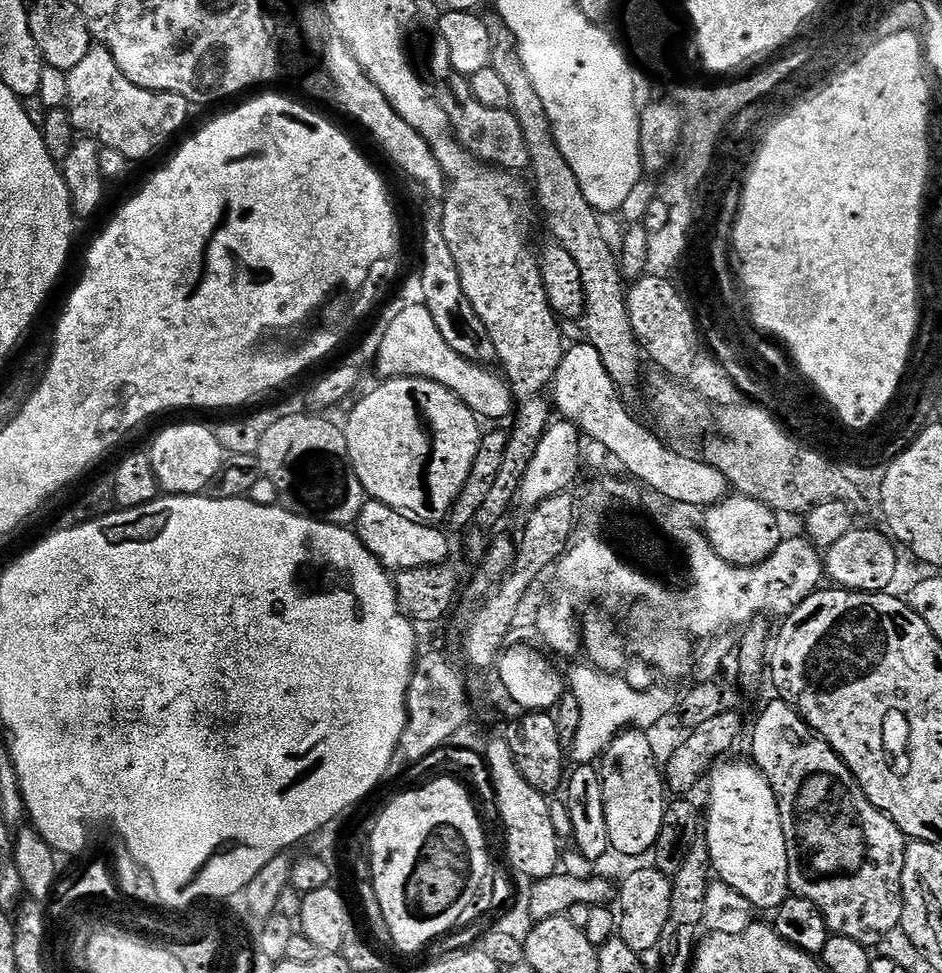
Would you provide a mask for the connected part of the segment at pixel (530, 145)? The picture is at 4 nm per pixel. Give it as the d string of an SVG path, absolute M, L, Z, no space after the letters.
M492 14L484 20L486 30L490 34L490 42L492 43L492 63L490 67L499 74L502 82L506 82L506 87L510 89L510 109L513 115L518 120L518 126L521 127L522 136L526 140L526 149L529 151L528 168L532 176L536 179L536 188L534 184L534 200L544 211L544 220L548 223L548 228L552 231L551 239L555 243L561 244L566 250L566 254L570 254L570 258L574 258L574 262L580 271L582 278L582 286L584 287L584 315L582 317L582 325L584 324L584 332L587 343L594 346L594 350L598 350L598 354L602 357L602 366L606 366L606 374L610 374L610 378L615 381L616 387L621 393L629 394L636 388L636 383L640 380L640 356L642 360L642 349L640 341L636 339L634 334L634 326L630 322L630 314L628 313L628 301L626 299L626 281L621 275L621 269L618 263L617 253L612 253L612 248L608 245L608 240L604 237L604 228L600 225L602 220L601 213L592 208L590 202L586 200L582 189L578 186L578 178L574 178L574 170L570 170L570 162L566 162L566 158L562 154L562 150L558 146L558 142L554 138L554 130L550 122L550 114L546 114L546 106L542 106L542 94L538 90L534 90L534 82L530 82L530 74L528 73L528 65L525 57L520 55L520 47L516 45L514 34L510 34L510 30L504 25L503 20L499 16Z

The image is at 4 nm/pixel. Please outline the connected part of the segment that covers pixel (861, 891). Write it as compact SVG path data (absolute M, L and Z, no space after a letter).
M772 698L761 710L752 728L750 760L766 777L776 795L782 834L786 834L789 889L822 910L829 933L854 938L854 942L865 946L879 945L883 936L900 927L904 909L904 832L870 803L842 758L834 754L832 747L817 736L785 700Z

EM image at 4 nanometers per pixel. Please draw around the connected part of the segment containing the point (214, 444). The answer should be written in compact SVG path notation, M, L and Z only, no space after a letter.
M176 424L173 428L164 428L156 436L150 447L152 470L160 483L161 493L169 496L199 496L207 489L210 478L214 478L218 466L222 466L226 453L218 446L218 438L211 427L204 424Z

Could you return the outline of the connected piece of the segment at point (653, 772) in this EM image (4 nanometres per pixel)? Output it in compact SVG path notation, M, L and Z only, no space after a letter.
M625 730L612 739L612 744L604 752L598 764L602 794L606 806L606 830L610 848L621 854L640 855L655 849L658 834L662 830L662 818L666 807L666 781L661 765L657 764L650 750L647 734L644 730Z

